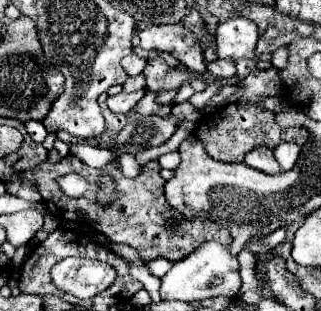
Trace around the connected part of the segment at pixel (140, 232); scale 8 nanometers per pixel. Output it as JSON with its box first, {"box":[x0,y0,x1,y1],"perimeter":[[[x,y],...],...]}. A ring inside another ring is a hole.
{"box":[34,154,232,262],"perimeter":[[[68,154],[62,162],[52,164],[52,162],[42,162],[34,168],[34,180],[36,180],[36,188],[42,196],[44,208],[62,218],[62,220],[86,220],[90,222],[90,226],[94,230],[98,230],[100,234],[104,234],[108,240],[112,242],[122,242],[128,244],[132,248],[136,248],[140,252],[140,258],[144,262],[154,260],[154,258],[166,258],[170,262],[182,260],[188,254],[192,254],[200,244],[204,244],[206,240],[218,240],[220,244],[230,246],[232,238],[230,232],[206,218],[194,218],[188,220],[186,216],[178,214],[164,198],[164,184],[166,180],[160,176],[160,164],[156,160],[148,162],[142,172],[136,178],[128,178],[122,174],[122,168],[118,164],[106,164],[104,168],[90,168],[86,166],[82,160],[78,160],[76,156]],[[76,172],[80,176],[86,176],[90,190],[84,198],[70,198],[66,196],[60,186],[58,186],[58,178],[64,174]],[[98,176],[110,176],[114,180],[114,192],[116,198],[108,204],[100,204],[96,200],[96,192],[98,192]]]}

